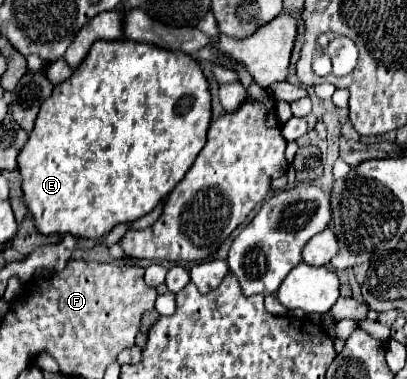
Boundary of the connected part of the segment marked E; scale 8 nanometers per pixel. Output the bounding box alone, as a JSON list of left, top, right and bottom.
[18,39,210,239]

